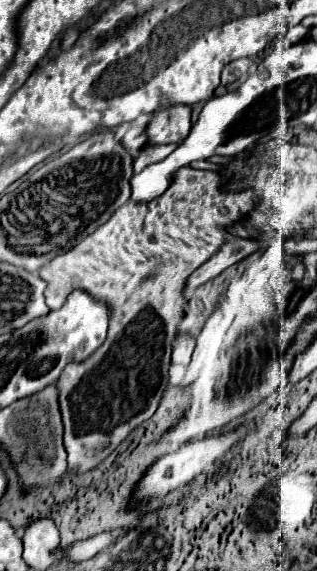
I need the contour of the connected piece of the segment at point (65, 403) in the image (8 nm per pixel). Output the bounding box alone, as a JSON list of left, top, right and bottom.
[39,167,257,471]

